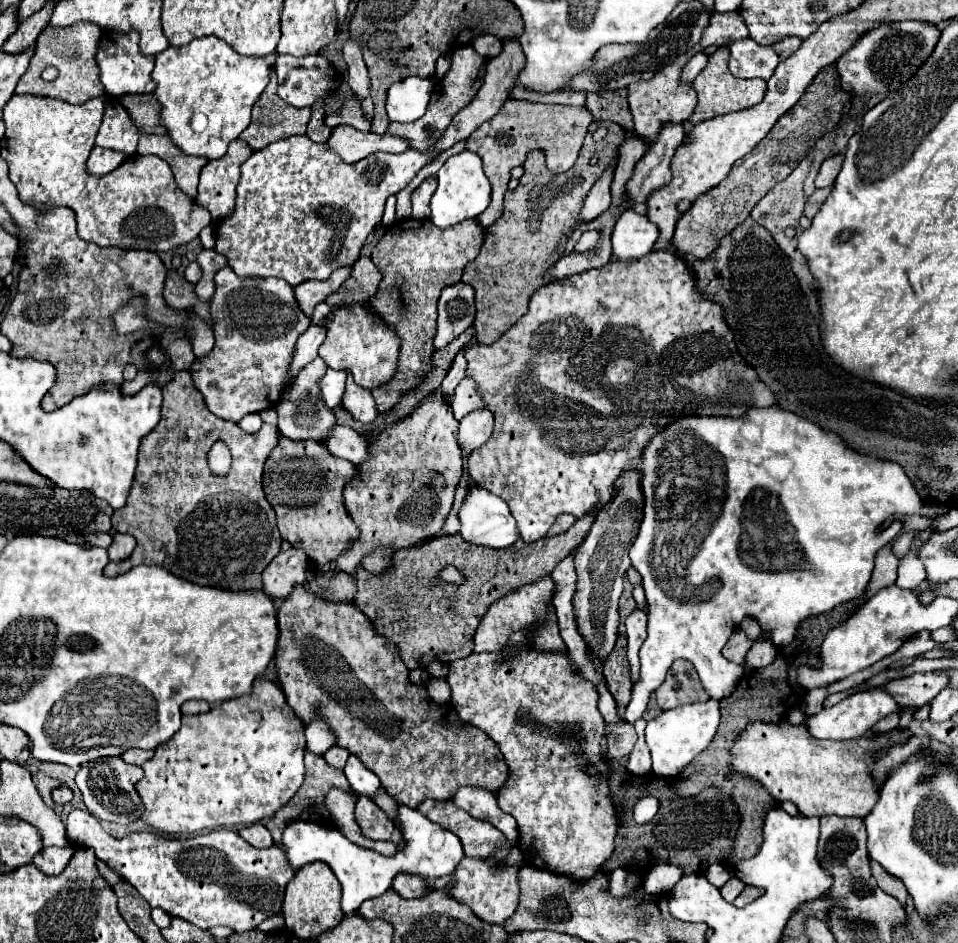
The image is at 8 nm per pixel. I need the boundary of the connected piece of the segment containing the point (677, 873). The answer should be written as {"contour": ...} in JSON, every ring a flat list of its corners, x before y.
{"contour":[[654,865,644,877,644,889,648,893,666,893,684,877,684,869,674,865]]}

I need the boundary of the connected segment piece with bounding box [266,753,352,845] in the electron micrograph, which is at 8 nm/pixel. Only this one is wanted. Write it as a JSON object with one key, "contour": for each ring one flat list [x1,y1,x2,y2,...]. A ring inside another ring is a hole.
{"contour":[[306,753,304,755,304,763,306,763,306,779,304,779,304,785,298,789,298,793,292,797,292,801,288,805,284,805,284,809,280,809,268,823,266,823,266,829,272,833,274,837,274,843,280,845,282,841,282,831,284,827,290,823,290,821,314,821,314,823,320,823,320,825,326,825,326,827,332,827,332,819,330,819,330,813,328,809,324,807,324,797,328,793,328,789,344,789,348,793,352,793,344,773,340,769,334,769,330,767,322,755,314,755,314,753]]}

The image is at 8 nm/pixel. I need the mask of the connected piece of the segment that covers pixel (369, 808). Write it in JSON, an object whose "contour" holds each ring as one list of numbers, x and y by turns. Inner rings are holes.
{"contour":[[358,795,356,801,356,821,362,829,362,835,370,839,390,839,394,823,384,815,384,811,364,795]]}

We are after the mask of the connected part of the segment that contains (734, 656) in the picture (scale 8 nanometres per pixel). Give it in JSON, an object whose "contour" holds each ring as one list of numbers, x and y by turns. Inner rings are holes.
{"contour":[[736,631,724,645,722,655,732,663,744,663,744,657,746,657,748,649,752,647,752,643,754,643,754,639,748,639,746,633,742,633,742,631]]}

